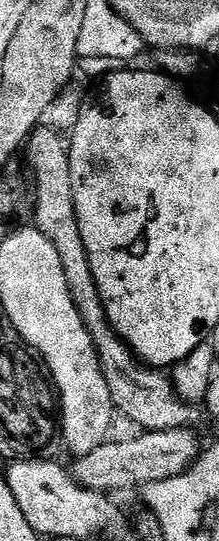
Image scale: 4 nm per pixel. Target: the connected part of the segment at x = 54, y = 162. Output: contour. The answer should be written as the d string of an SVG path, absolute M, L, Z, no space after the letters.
M38 125L29 135L27 143L28 165L37 181L35 226L43 232L43 236L47 236L47 240L51 240L51 244L55 244L59 260L63 260L63 272L67 276L71 300L75 308L79 308L79 320L83 320L87 332L91 332L91 344L95 344L95 352L103 368L103 380L107 380L107 388L111 388L113 405L145 432L196 427L196 422L201 418L200 412L196 410L198 407L181 398L168 373L145 365L111 324L99 288L95 284L95 276L91 272L91 260L87 260L83 232L79 232L71 188L69 148L64 137L61 139L51 127L45 125Z

